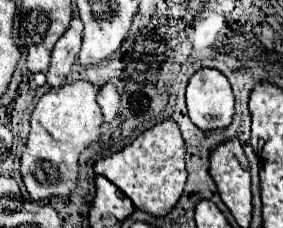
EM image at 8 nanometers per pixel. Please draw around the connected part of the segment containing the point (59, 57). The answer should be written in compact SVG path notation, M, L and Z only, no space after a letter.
M67 28L67 32L57 40L53 54L51 54L51 66L47 72L47 84L53 88L59 88L65 84L65 78L71 72L71 66L75 62L75 56L81 48L81 34L75 28Z

